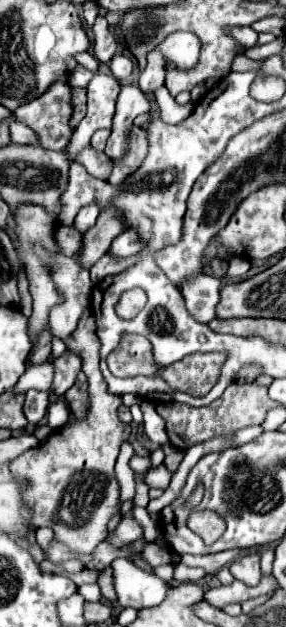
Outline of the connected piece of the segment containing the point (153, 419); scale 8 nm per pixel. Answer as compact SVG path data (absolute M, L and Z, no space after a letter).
M141 402L139 406L141 406L141 410L143 410L143 418L145 418L145 422L143 422L145 436L147 436L151 442L163 446L163 444L167 442L165 420L155 412L155 408L153 408L149 402Z

